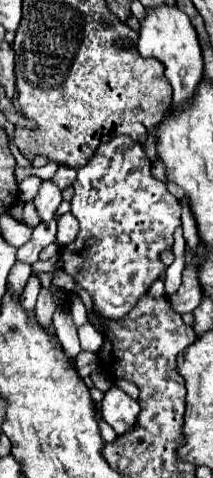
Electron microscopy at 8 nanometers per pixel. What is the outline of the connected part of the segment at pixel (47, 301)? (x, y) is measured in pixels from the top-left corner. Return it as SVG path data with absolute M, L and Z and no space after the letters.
M43 287L41 293L39 293L39 299L37 299L35 315L37 315L37 319L39 319L41 325L47 325L47 327L49 327L49 331L55 331L55 329L53 329L53 323L51 323L53 313L55 313L55 307L57 307L57 305L53 303L53 293Z

